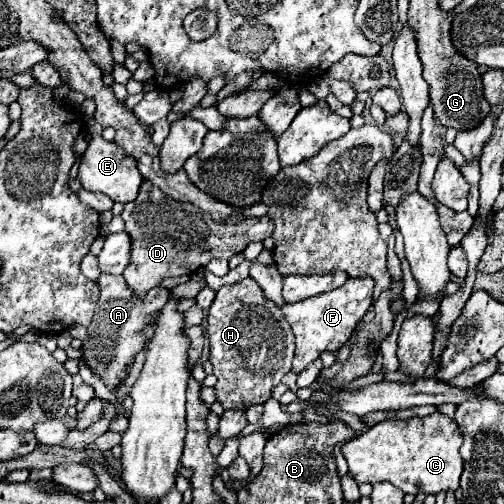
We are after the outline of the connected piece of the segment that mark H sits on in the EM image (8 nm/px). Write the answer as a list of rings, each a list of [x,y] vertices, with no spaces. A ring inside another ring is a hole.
[[[252,278],[222,286],[216,292],[216,300],[208,310],[206,332],[210,338],[210,362],[214,376],[218,376],[214,388],[224,410],[246,410],[254,404],[264,404],[272,388],[292,370],[292,328],[282,310],[264,296],[262,288]]]

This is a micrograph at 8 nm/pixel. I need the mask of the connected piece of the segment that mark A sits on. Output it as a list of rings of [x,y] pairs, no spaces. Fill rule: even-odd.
[[[102,274],[98,278],[98,284],[100,300],[96,304],[92,324],[88,326],[88,338],[82,342],[82,358],[88,368],[106,384],[106,388],[114,392],[128,376],[136,354],[144,348],[146,336],[142,334],[142,330],[151,323],[152,316],[166,304],[170,292],[162,286],[156,286],[142,300],[136,295],[134,299],[134,293],[126,284],[124,276]]]

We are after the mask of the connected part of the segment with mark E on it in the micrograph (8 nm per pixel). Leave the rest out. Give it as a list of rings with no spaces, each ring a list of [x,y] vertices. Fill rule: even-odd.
[[[92,118],[86,122],[86,130],[90,132],[90,144],[82,156],[82,164],[78,170],[78,178],[82,180],[82,186],[90,192],[102,192],[108,194],[114,202],[132,202],[138,196],[140,184],[142,184],[142,174],[138,172],[138,164],[136,158],[128,156],[118,144],[114,142],[106,142],[102,138],[102,126],[96,124]]]

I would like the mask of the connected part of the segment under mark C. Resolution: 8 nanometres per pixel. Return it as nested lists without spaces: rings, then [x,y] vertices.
[[[430,414],[430,416],[414,416],[408,420],[384,420],[368,428],[362,436],[356,436],[348,440],[342,446],[342,454],[348,462],[350,474],[358,484],[378,484],[378,482],[390,482],[392,486],[400,488],[406,494],[438,494],[438,492],[456,492],[460,474],[464,470],[464,460],[458,452],[462,446],[462,436],[458,432],[458,426],[452,418],[444,414]]]

